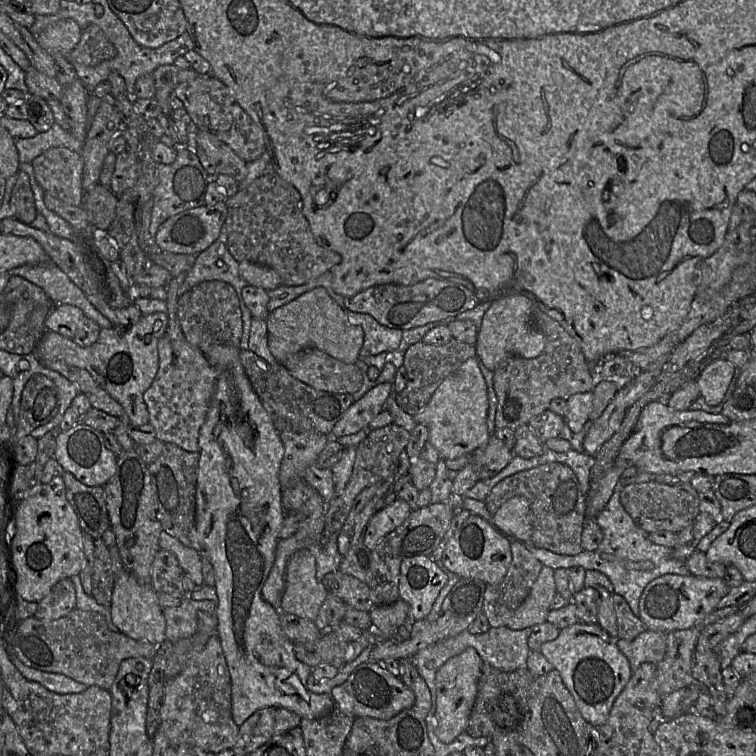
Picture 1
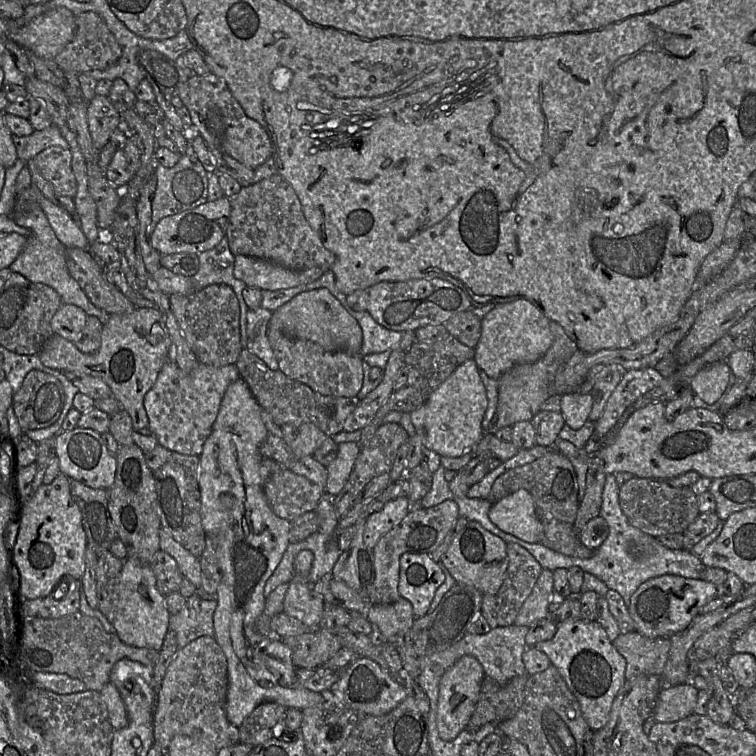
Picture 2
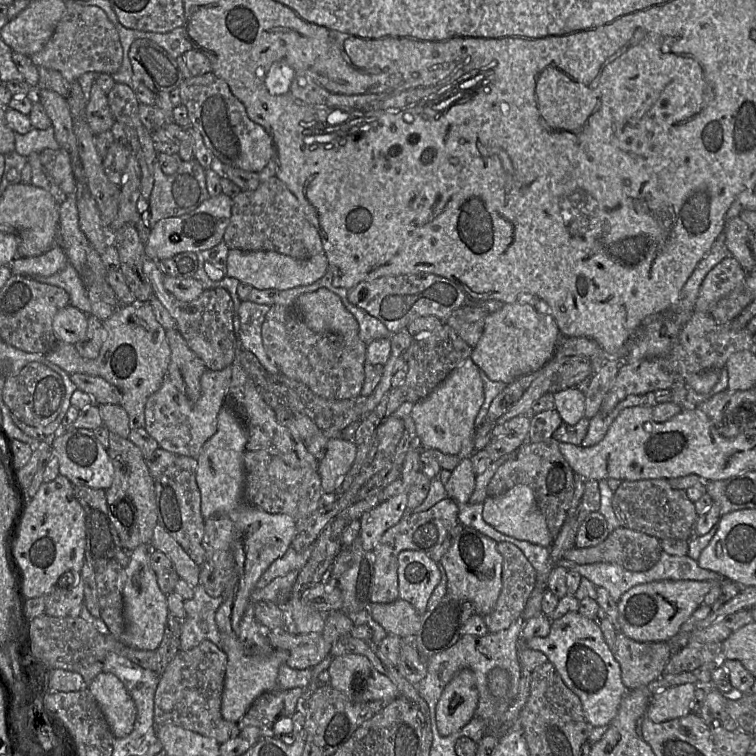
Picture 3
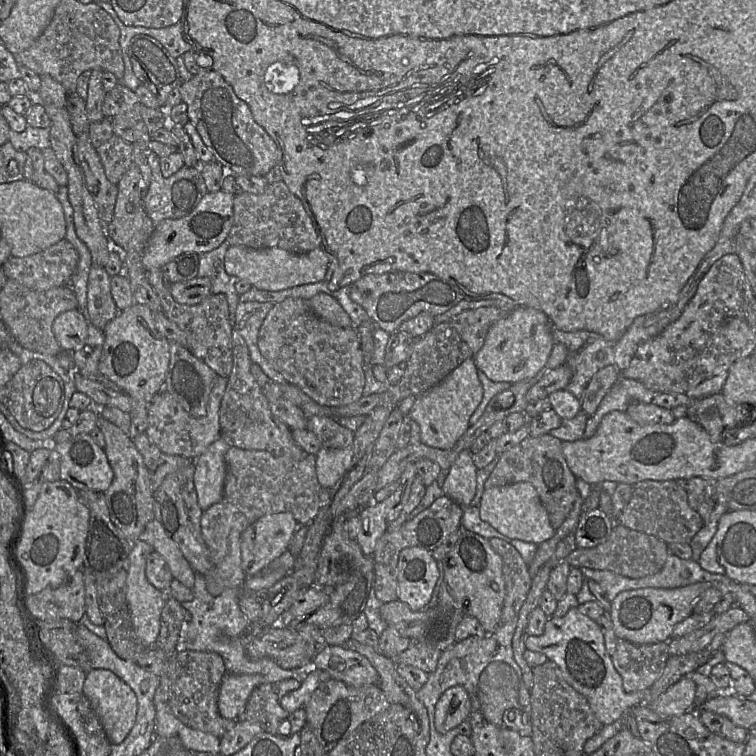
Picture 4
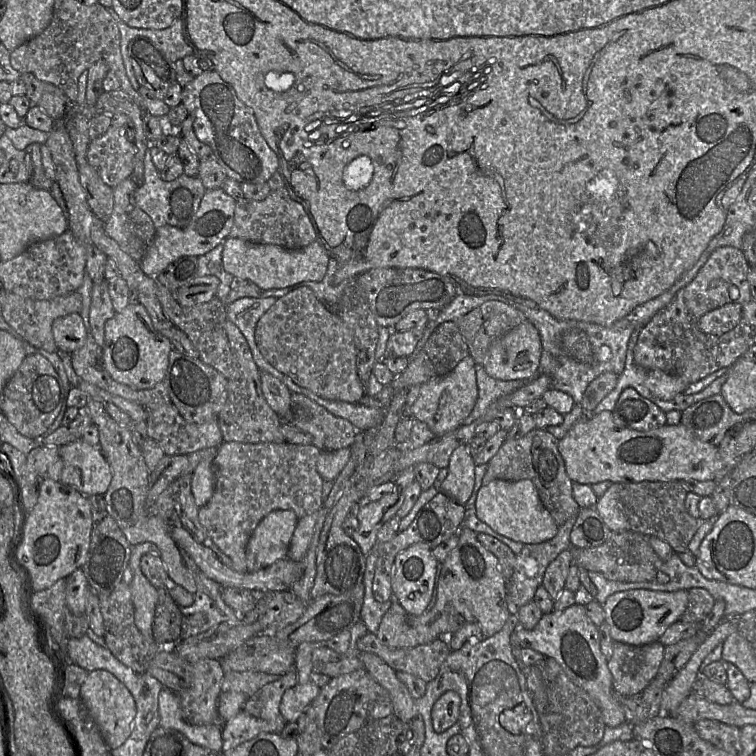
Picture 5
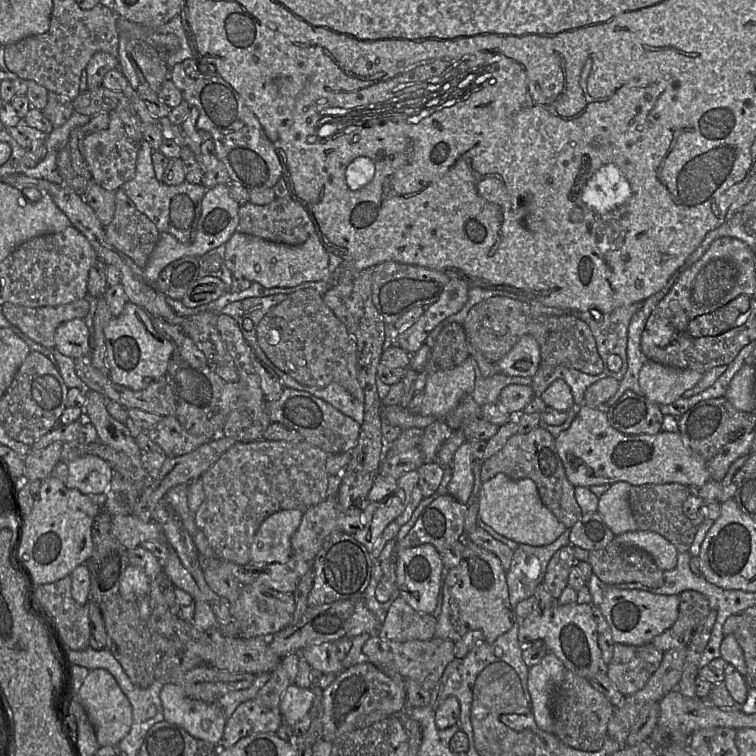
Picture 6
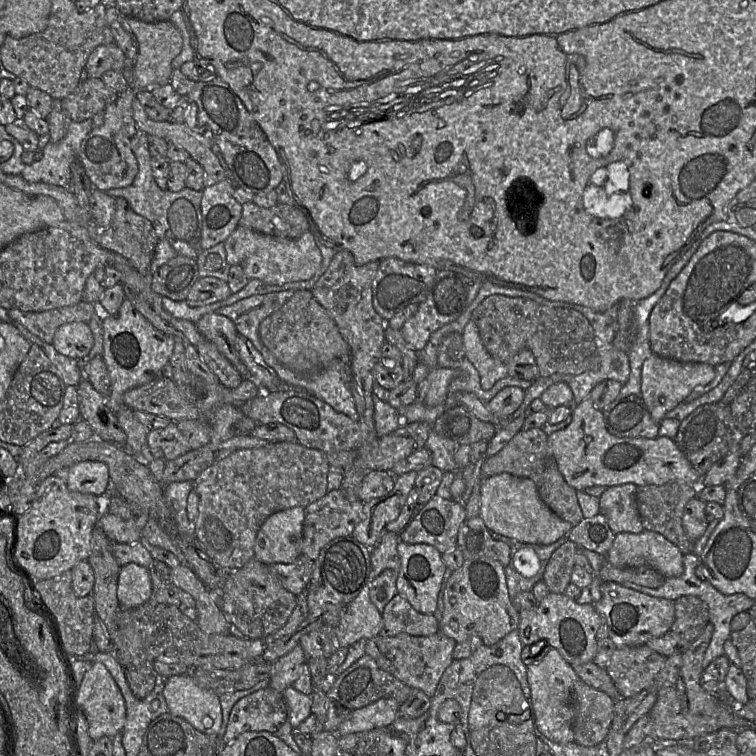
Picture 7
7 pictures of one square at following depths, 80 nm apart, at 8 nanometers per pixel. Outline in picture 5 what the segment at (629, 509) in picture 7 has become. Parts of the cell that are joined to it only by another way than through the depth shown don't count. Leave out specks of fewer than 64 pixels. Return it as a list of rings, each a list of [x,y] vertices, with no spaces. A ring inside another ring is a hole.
[[[612,483],[598,498],[595,509],[611,531],[630,530],[630,524],[619,500],[621,483]]]

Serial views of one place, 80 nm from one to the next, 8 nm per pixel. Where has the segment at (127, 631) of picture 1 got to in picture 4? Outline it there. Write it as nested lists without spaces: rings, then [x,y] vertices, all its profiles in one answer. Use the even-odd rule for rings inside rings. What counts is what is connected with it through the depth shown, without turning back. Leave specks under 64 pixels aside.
[[[140,540],[132,542],[132,549],[127,557],[126,600],[134,632],[146,647],[155,647],[160,627],[161,613],[167,602],[167,593],[156,589],[145,574],[147,557],[154,548]]]

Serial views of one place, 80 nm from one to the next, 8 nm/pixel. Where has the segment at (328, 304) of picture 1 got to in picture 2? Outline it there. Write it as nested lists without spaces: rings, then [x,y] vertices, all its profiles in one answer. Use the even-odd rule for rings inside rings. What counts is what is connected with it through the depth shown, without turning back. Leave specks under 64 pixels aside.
[[[326,288],[297,294],[272,312],[269,324],[290,337],[312,341],[327,351],[360,354],[363,333],[359,323]]]

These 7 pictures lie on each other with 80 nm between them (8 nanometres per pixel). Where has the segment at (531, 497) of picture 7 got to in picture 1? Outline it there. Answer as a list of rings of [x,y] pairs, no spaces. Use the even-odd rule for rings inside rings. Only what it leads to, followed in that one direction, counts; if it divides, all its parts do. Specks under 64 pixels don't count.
[[[524,496],[506,501],[493,515],[494,525],[505,536],[513,536],[521,542],[530,543],[532,535],[532,512]]]

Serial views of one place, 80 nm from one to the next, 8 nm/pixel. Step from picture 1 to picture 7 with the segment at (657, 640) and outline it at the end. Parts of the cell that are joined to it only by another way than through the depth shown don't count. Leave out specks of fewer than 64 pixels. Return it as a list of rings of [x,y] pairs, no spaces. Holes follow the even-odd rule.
[[[646,644],[616,647],[605,669],[621,697],[629,698],[653,686],[665,658]]]

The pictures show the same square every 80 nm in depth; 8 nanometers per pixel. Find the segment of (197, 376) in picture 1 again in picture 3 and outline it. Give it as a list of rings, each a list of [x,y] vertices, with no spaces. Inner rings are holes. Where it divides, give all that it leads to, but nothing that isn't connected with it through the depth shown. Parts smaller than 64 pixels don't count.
[[[231,365],[222,370],[207,369],[200,378],[201,397],[191,402],[167,377],[145,405],[144,429],[157,441],[159,447],[176,455],[197,458],[203,445],[217,431],[217,418],[226,403],[231,382]]]

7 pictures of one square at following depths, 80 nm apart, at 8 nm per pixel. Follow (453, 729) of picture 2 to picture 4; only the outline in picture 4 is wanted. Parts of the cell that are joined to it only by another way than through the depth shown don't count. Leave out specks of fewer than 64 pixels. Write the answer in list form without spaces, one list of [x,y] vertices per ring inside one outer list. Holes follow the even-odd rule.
[[[463,686],[448,688],[435,706],[435,729],[440,734],[447,733],[468,719],[470,709],[469,695]]]

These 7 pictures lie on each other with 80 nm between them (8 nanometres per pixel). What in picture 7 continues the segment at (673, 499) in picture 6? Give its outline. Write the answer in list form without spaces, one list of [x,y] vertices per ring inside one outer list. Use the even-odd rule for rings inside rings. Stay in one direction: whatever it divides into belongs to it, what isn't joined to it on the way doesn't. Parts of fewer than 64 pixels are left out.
[[[684,482],[637,486],[636,489],[636,504],[643,528],[663,535],[676,545],[683,555],[692,553],[694,546],[694,543],[686,535],[682,526],[684,506],[693,497],[696,497],[696,485]]]

